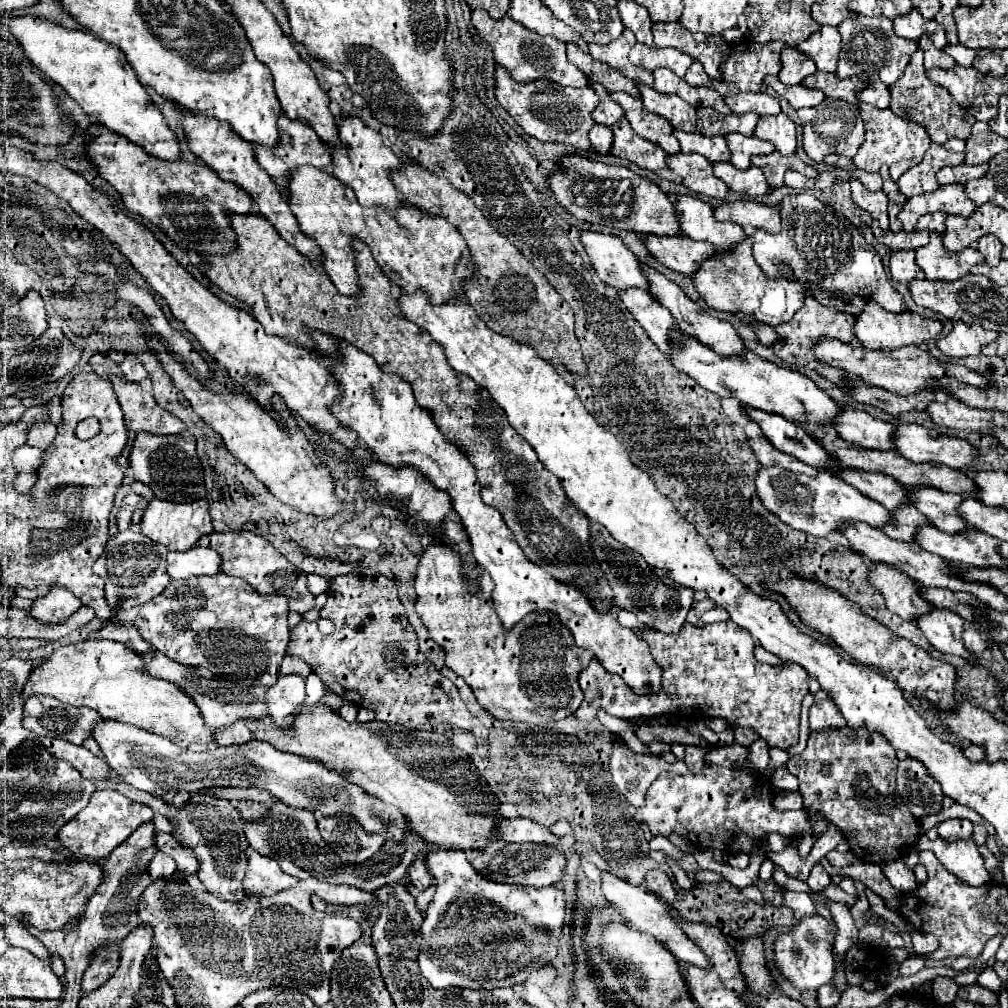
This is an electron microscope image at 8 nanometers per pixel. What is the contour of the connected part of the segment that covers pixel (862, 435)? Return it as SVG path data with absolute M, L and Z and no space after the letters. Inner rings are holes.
M851 406L841 408L843 414L835 418L835 430L843 440L869 450L891 450L891 432L895 432L897 424L879 420L863 410L853 410Z

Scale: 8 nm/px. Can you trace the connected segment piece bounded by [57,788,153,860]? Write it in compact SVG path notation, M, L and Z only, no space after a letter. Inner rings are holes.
M107 788L107 790L97 790L91 796L89 806L83 808L83 812L79 812L79 816L75 816L75 820L67 822L59 830L57 838L71 852L93 858L93 860L101 860L101 858L107 858L115 846L119 846L123 840L127 840L127 836L131 832L135 832L135 828L139 828L139 824L145 824L147 820L153 820L153 810L149 806L137 804L137 802L125 798L123 794Z

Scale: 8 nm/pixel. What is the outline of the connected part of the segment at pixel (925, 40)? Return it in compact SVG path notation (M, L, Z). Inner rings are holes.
M921 36L919 40L919 48L925 52L925 68L953 68L955 60L945 54L943 50L935 48L935 44L931 44L929 36Z

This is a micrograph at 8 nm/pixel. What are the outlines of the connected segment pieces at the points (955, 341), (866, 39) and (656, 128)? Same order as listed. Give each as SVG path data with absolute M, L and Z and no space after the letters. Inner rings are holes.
M957 320L953 322L953 330L937 340L937 346L945 356L961 358L981 354L981 346L993 342L995 338L997 334L985 330L981 324L965 324Z
M887 16L847 18L843 24L839 24L839 32L843 38L843 56L837 62L839 78L857 76L865 84L881 80L889 86L903 76L911 54L917 50L917 42L895 34L893 20L887 20Z
M613 92L609 96L615 98L615 102L625 110L625 118L631 122L635 134L659 144L667 154L681 150L679 142L673 136L673 126L667 120L663 120L663 116L647 112L641 104L641 98L627 96L625 92Z

